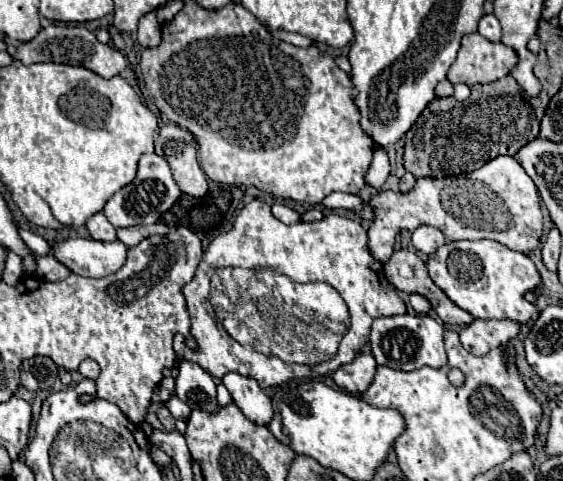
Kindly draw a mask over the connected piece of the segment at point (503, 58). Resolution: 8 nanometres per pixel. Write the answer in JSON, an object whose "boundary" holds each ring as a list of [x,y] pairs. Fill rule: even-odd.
{"boundary":[[[467,34],[461,42],[457,60],[449,68],[447,78],[467,86],[499,80],[511,72],[519,62],[515,50],[503,42],[487,42],[481,34]]]}

